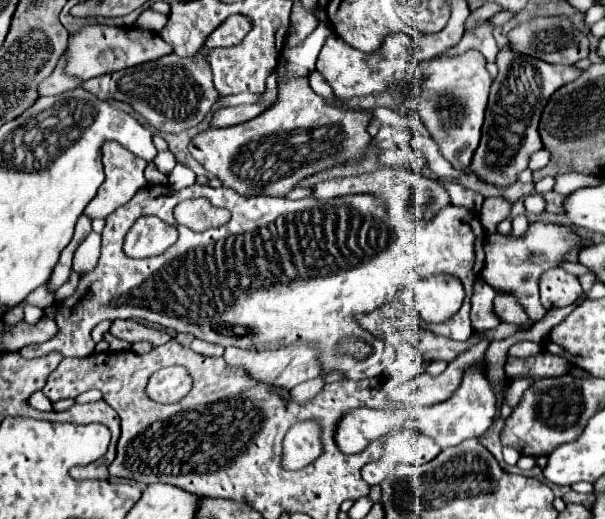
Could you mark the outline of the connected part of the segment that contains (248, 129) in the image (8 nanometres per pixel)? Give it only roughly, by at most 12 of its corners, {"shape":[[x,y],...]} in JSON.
{"shape":[[307,77],[189,151],[245,197],[361,157],[369,111],[345,111]]}

